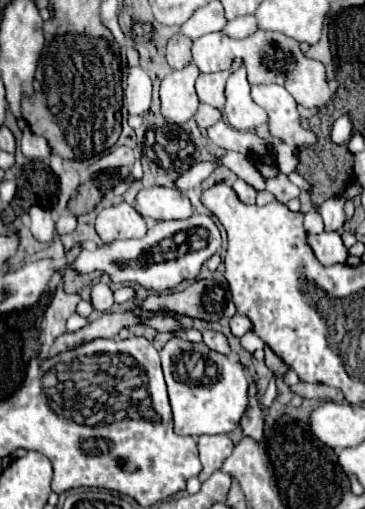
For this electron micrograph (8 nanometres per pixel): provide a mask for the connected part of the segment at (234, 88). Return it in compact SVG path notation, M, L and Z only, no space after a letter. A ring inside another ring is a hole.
M241 65L235 69L225 87L225 107L223 113L227 115L227 121L239 129L239 131L253 131L259 125L267 123L267 113L251 99L249 95L249 83L245 79L245 67Z

